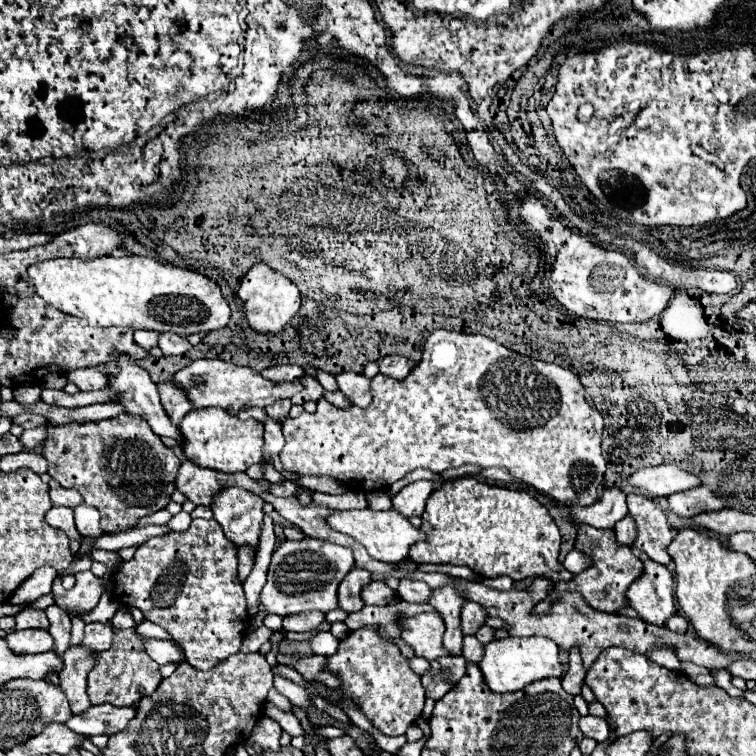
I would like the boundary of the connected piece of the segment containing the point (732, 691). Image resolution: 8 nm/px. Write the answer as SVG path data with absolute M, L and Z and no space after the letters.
M712 670L712 676L716 678L716 686L724 688L730 696L734 696L734 698L744 698L744 692L732 686L732 682L730 682L732 676L730 676L726 670Z

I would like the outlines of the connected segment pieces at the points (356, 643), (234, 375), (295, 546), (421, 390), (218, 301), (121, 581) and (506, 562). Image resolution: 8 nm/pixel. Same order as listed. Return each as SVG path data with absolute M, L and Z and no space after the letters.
M366 626L340 640L340 648L328 658L328 664L344 684L340 692L352 700L384 734L404 734L406 728L420 718L426 700L420 676L412 672L410 662L402 656L400 648L394 642L382 640L376 628Z
M194 360L190 366L182 368L174 380L178 386L182 386L188 392L188 398L196 408L208 408L208 406L218 406L224 408L230 414L236 414L242 408L266 408L268 404L282 400L282 398L292 398L296 392L302 390L302 380L288 382L288 384L276 384L272 380L266 380L262 374L254 372L252 368L242 368L234 366L224 360Z
M310 536L304 540L284 540L272 554L268 568L268 582L262 588L262 606L270 614L290 616L306 610L330 612L338 608L336 592L342 578L354 568L354 556L350 548L342 548L332 542L322 542Z
M434 330L428 338L426 338L426 346L424 346L424 354L420 364L416 364L416 368L404 378L404 380L392 380L384 374L378 374L372 378L372 404L368 408L358 408L352 406L348 410L336 408L334 404L330 404L328 400L320 400L318 402L318 410L316 414L300 414L294 420L286 420L282 424L282 432L286 438L286 446L282 450L282 466L286 472L292 474L314 474L314 476L332 476L336 480L340 480L346 488L352 490L362 490L362 492L380 492L386 490L390 484L398 482L400 478L404 478L408 472L416 470L416 468L428 468L436 474L442 474L448 468L454 466L462 466L462 464L478 464L482 468L492 468L492 466L506 466L514 476L518 476L520 480L528 482L530 486L534 486L538 492L550 496L556 502L562 504L578 504L578 506L592 506L596 500L600 500L602 492L604 492L604 472L606 472L606 458L602 456L602 430L604 430L604 422L600 412L596 410L590 394L584 390L584 386L580 384L578 376L568 370L562 368L558 364L548 364L548 362L540 362L534 360L530 356L522 356L522 354L514 354L512 350L508 350L506 346L498 344L496 340L482 336L482 334L464 334L464 332L450 332L450 330Z
M102 256L94 260L78 258L56 258L38 262L28 268L28 276L48 304L66 312L70 316L86 320L90 326L128 326L134 330L154 330L154 332L176 332L180 336L196 332L212 332L224 328L230 320L230 306L220 292L220 284L200 272L178 268L172 264L162 264L156 258L146 256Z
M192 520L186 532L170 532L160 538L150 538L146 544L136 548L130 562L122 562L114 572L112 596L124 606L136 606L142 610L144 618L160 624L174 642L186 652L186 660L200 670L214 668L218 662L240 650L240 644L250 626L250 616L246 616L246 598L242 582L238 578L238 550L224 536L216 520Z
M474 476L448 480L430 494L426 510L422 514L420 530L426 534L426 540L418 542L410 548L410 558L416 564L424 564L424 562L458 564L458 566L468 566L470 570L480 572L486 578L510 576L514 582L526 580L532 576L544 576L554 582L556 580L572 580L572 576L574 576L572 572L562 568L558 562L558 552L560 552L558 526L554 524L548 510L524 490L490 486L486 482L476 480Z

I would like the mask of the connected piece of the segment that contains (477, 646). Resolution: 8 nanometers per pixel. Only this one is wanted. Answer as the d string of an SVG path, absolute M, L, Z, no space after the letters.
M472 635L464 636L464 648L462 648L462 656L466 660L472 662L480 662L480 656L484 656L484 645Z

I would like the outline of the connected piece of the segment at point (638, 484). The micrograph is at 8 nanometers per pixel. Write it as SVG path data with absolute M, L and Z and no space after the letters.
M662 464L654 468L642 468L634 472L628 482L648 496L672 496L674 492L684 492L700 486L700 478L672 464Z

